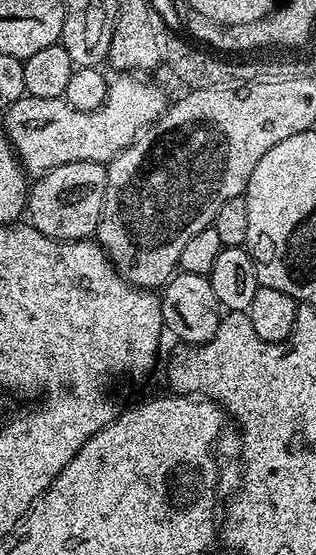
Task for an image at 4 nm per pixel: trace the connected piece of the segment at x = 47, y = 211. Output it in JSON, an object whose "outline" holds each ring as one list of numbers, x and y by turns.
{"outline":[[72,162,59,164,51,172,40,175,27,190,27,222,43,236,60,242,79,242,96,235,107,192,106,163]]}

